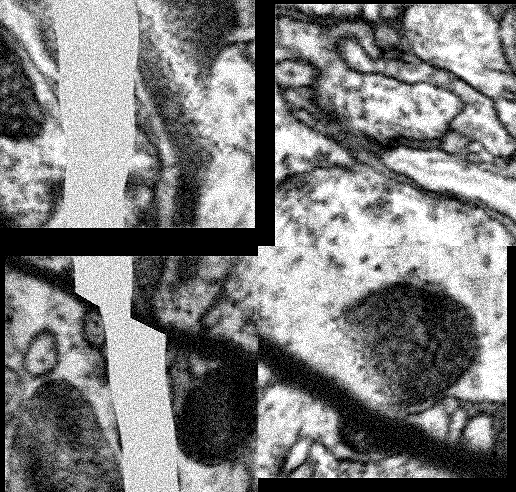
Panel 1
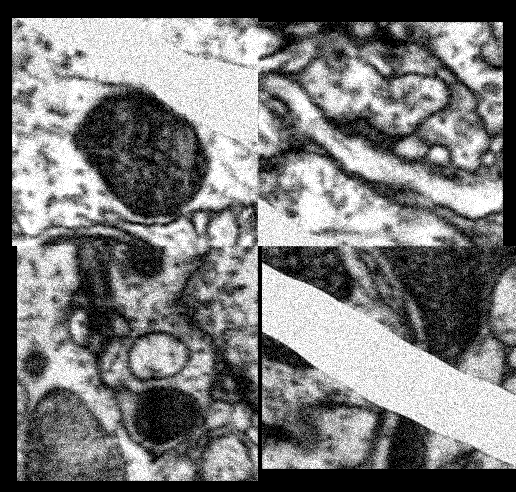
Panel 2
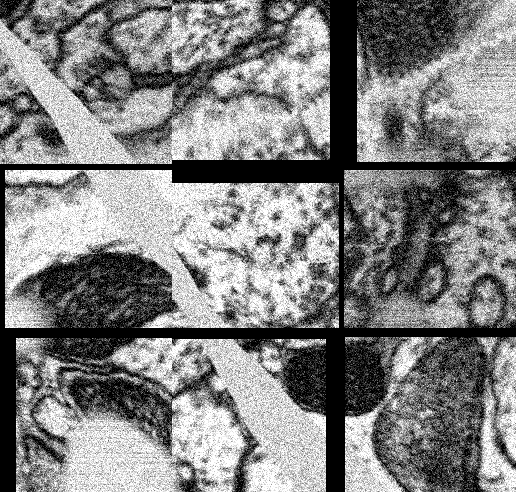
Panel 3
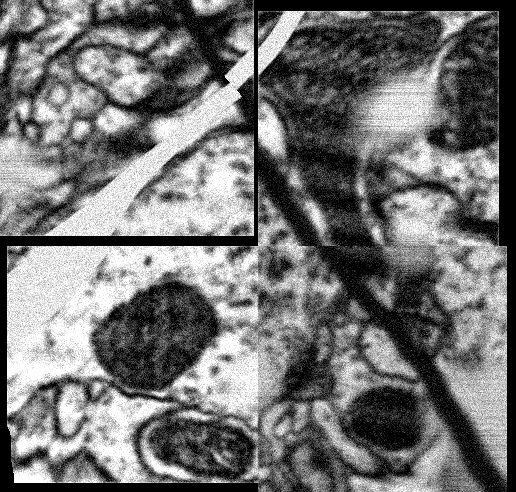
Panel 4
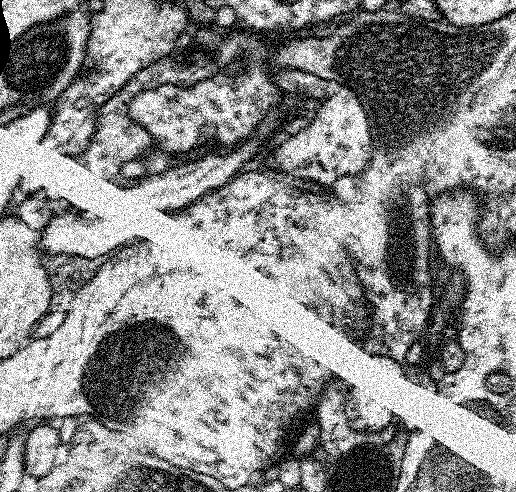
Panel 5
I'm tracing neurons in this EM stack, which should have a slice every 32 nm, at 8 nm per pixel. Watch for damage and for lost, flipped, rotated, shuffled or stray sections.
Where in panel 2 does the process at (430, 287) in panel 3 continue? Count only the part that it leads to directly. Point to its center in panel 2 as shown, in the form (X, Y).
(79, 325)

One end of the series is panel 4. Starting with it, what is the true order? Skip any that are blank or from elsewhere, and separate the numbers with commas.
4, 2, 5, 1, 3

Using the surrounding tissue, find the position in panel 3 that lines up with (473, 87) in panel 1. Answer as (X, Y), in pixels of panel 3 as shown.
(82, 18)

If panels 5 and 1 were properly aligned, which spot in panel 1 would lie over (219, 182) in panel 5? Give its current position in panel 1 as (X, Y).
(391, 169)

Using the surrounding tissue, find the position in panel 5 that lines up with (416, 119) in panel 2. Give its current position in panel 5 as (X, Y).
(160, 134)

